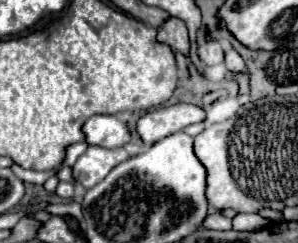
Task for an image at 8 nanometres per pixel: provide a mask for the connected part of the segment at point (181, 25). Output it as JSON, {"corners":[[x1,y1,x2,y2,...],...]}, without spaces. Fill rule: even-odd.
{"corners":[[169,16,157,30,159,40,169,44,173,50,183,52,185,56,189,54,189,38,187,38,187,28,185,22,177,16]]}

